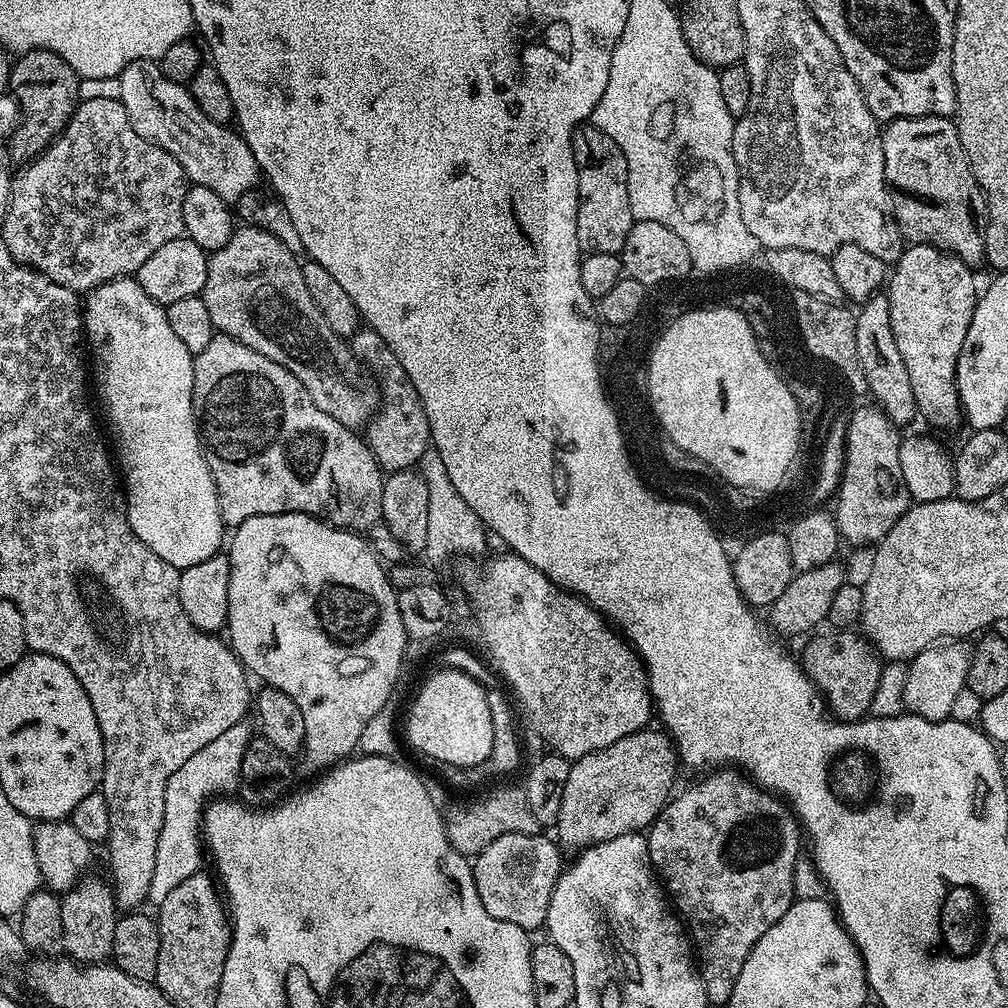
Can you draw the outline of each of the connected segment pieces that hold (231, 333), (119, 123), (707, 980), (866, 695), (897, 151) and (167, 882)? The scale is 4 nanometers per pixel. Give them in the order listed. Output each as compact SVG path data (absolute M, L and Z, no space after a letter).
M241 226L233 231L230 242L222 246L208 258L206 270L206 286L203 290L206 310L210 314L210 322L217 333L234 338L250 350L258 350L270 362L278 362L314 398L314 406L318 410L326 410L330 418L338 418L342 426L360 430L376 414L380 407L380 389L375 380L366 374L366 369L356 355L353 354L349 341L330 330L330 322L326 322L324 312L314 306L314 298L310 298L310 290L306 290L304 269L298 256L286 250L286 246L265 229L253 226Z
M100 97L80 100L70 122L52 141L52 145L40 153L36 159L27 161L27 164L21 168L24 169L15 173L12 182L6 218L2 222L2 228L4 228L2 243L8 247L10 254L14 254L14 258L19 264L33 268L35 272L40 272L46 278L58 282L58 286L66 286L71 292L87 294L111 280L135 277L142 262L146 262L146 258L150 258L150 254L154 254L154 250L159 250L161 246L166 246L166 242L176 240L184 235L182 202L190 187L188 175L184 173L180 163L169 152L162 150L157 144L151 144L149 140L142 138L142 134L138 134L138 130L134 130L134 126L130 122L130 114L126 114L126 106L122 106L122 102L118 98Z
M716 770L705 775L708 776L705 780L700 780L693 788L686 789L680 797L677 795L675 798L669 799L652 823L652 827L646 832L648 853L652 859L653 869L662 881L675 911L686 925L686 931L694 945L694 956L698 961L700 981L704 983L709 1005L712 1006L727 1005L730 994L734 990L734 982L738 982L738 974L742 974L742 962L748 957L750 950L754 950L758 938L762 938L762 934L766 934L766 930L770 930L770 926L774 926L774 922L778 922L778 918L782 918L782 914L786 914L786 910L792 905L795 890L795 864L796 860L802 856L802 850L800 850L802 829L795 815L775 795L769 794L765 789L753 783L751 779L745 778L743 775L735 776L735 774L740 775L732 770Z
M840 630L832 634L836 636L813 635L802 655L804 671L820 689L829 713L838 720L862 720L871 713L874 693L884 669L880 653L863 635L854 633Z
M911 116L889 120L882 128L884 180L891 189L892 213L900 227L900 235L908 244L933 244L943 252L953 252L970 266L984 260L982 231L982 193L972 167L958 138L955 123L947 116Z
M241 722L230 726L228 730L218 734L214 742L206 742L202 750L190 754L186 762L174 774L170 774L170 782L166 782L166 798L164 799L164 821L162 834L158 834L157 853L154 858L154 873L150 878L148 900L159 906L168 894L186 878L192 877L202 867L204 847L202 841L202 821L204 809L213 798L237 787L240 782L242 754L246 754L246 746L250 739L247 723Z

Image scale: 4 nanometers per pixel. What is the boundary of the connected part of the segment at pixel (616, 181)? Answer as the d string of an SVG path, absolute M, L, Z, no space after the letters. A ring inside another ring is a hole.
M585 122L576 129L572 139L574 146L574 162L578 166L578 190L580 205L578 206L578 238L581 249L602 254L618 254L622 246L626 246L626 234L630 234L634 217L630 210L630 190L628 189L628 167L626 154L618 150L618 142L610 138L610 134L602 134L596 125Z

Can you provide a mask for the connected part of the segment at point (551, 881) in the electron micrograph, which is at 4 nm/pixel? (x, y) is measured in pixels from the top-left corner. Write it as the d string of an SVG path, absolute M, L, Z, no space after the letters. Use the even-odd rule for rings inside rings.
M502 834L502 838L494 838L490 846L486 846L474 858L472 873L474 886L478 886L478 898L482 898L482 906L493 918L502 922L514 922L514 926L522 926L525 930L532 928L543 929L544 919L550 910L550 898L554 894L556 879L560 877L562 863L560 864L561 849L555 839L547 840L544 834Z

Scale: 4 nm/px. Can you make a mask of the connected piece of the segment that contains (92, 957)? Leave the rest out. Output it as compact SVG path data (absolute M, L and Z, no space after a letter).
M85 874L76 885L59 897L62 914L63 951L81 965L99 964L112 955L114 926L118 919L116 894L109 881L100 876Z

